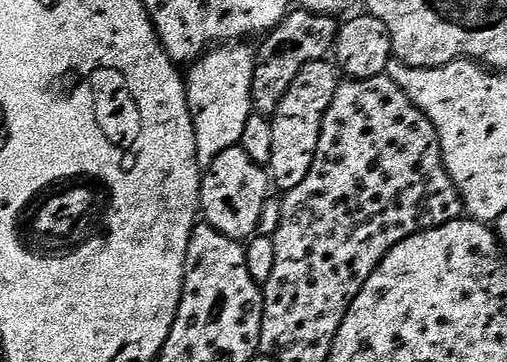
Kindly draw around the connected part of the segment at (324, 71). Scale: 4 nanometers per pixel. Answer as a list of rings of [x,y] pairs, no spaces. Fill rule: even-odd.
[[[325,59],[307,63],[297,72],[287,91],[280,94],[278,107],[271,117],[274,134],[268,165],[277,165],[281,161],[294,161],[296,165],[313,165],[325,112],[331,107],[339,84],[338,70],[332,64],[329,66],[329,63]]]

